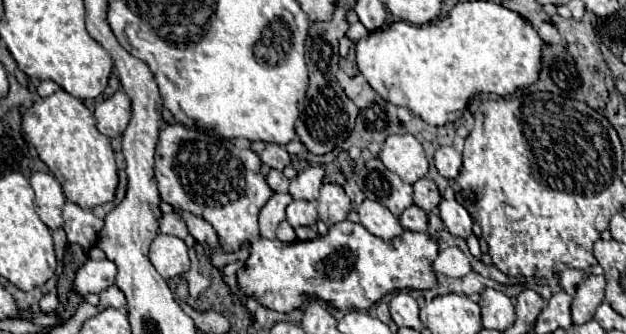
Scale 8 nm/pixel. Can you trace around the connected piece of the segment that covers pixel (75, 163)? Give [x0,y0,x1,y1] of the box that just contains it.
[23,89,115,209]

